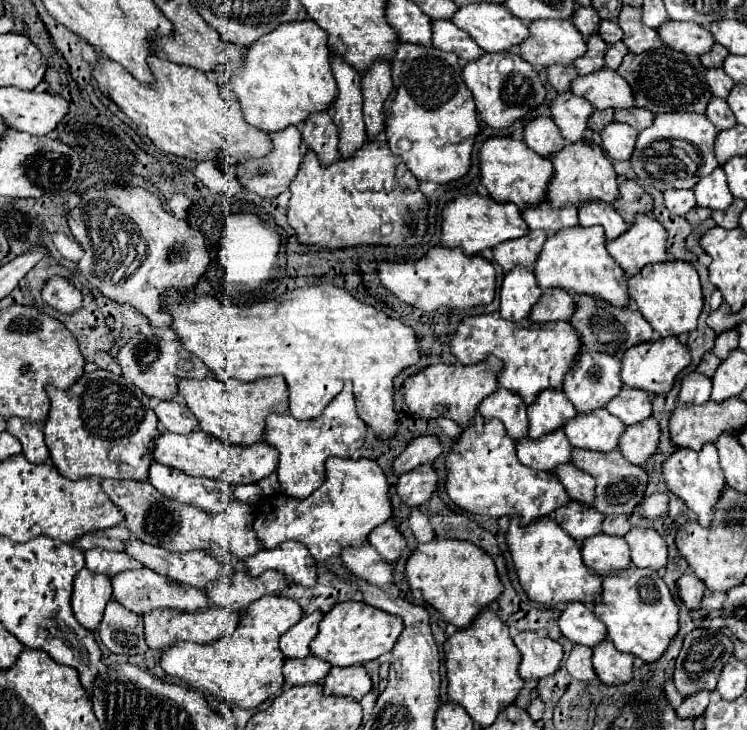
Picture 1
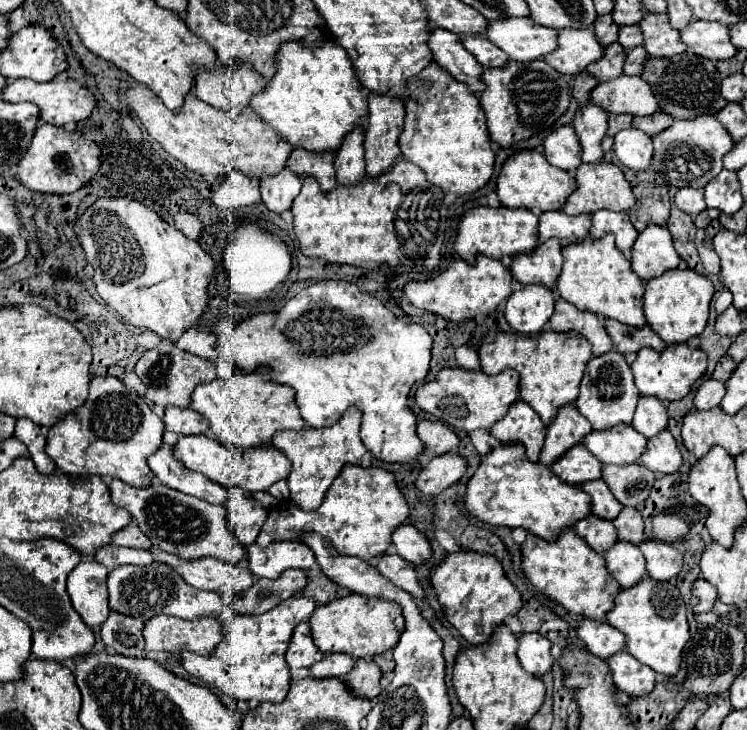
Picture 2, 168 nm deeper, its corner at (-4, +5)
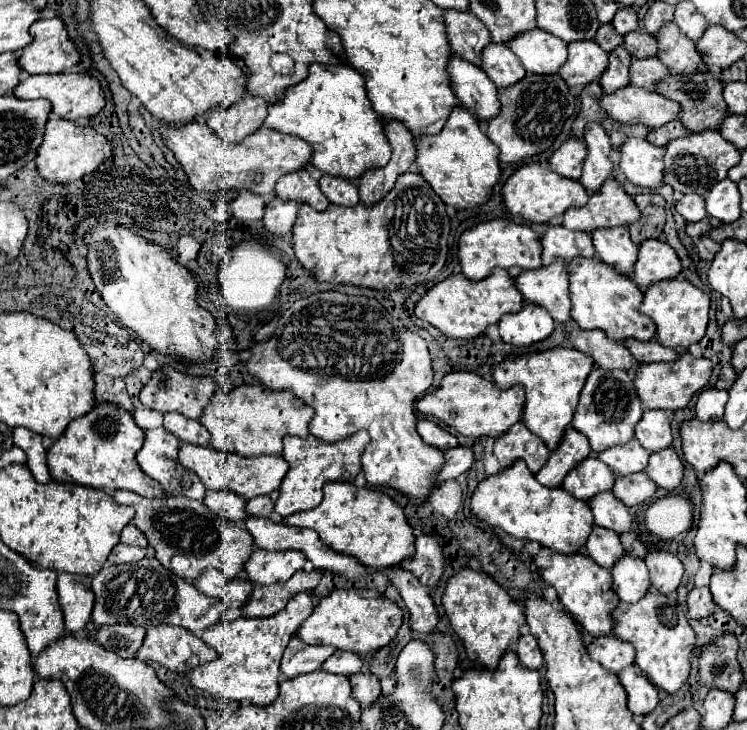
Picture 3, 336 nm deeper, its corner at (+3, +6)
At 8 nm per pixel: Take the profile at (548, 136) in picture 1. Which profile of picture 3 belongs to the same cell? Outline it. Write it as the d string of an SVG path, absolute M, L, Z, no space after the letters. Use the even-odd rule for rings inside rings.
M570 137L562 143L560 149L552 153L548 159L548 165L554 173L568 177L568 179L580 179L582 161L586 157L586 145L578 137Z

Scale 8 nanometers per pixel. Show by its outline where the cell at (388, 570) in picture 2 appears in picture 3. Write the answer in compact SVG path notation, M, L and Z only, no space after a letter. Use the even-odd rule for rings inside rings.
M392 567L390 571L390 581L400 591L400 597L410 611L410 627L414 631L432 633L438 623L438 613L430 597L430 589L426 589L410 571L402 567Z

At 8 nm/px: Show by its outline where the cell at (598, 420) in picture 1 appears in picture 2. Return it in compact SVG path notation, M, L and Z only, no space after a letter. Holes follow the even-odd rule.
M617 426L617 430L593 430L583 442L587 450L603 464L635 464L647 450L647 438L637 434L633 426Z

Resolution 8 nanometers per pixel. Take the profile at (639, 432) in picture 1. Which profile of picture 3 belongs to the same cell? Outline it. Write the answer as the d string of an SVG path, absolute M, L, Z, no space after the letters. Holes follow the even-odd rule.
M666 447L658 453L652 453L646 467L646 475L658 487L666 487L666 489L676 487L682 481L682 471L684 471L684 465L676 455L674 447Z

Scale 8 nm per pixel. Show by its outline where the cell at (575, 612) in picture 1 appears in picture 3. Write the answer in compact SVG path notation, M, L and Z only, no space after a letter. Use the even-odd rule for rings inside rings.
M614 635L596 637L588 645L588 655L612 673L618 673L620 669L634 663L634 647L628 641L622 641Z

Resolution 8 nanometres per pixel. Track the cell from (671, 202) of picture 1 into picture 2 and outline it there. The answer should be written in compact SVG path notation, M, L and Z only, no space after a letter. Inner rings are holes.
M681 188L675 194L675 204L679 210L687 212L691 218L695 218L699 212L703 212L707 208L705 200L703 200L703 192L697 188Z

